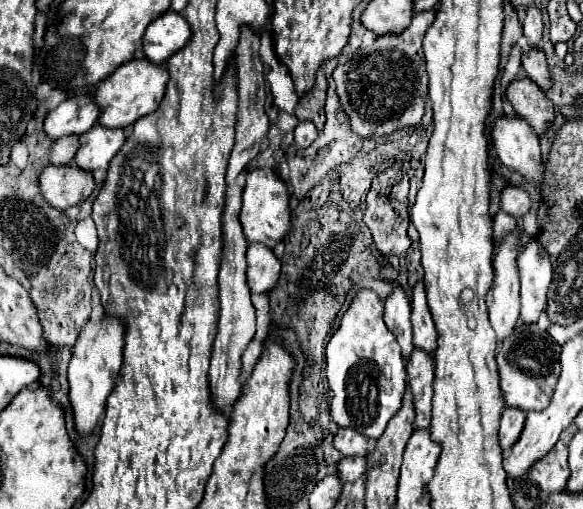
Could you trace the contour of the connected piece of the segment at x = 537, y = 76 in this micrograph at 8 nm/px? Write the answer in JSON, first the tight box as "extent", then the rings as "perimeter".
{"extent":[522,47,552,91],"perimeter":[[[530,47],[524,55],[522,55],[522,69],[526,71],[526,75],[542,89],[548,91],[552,85],[548,67],[546,67],[546,57],[544,51],[540,47]]]}

